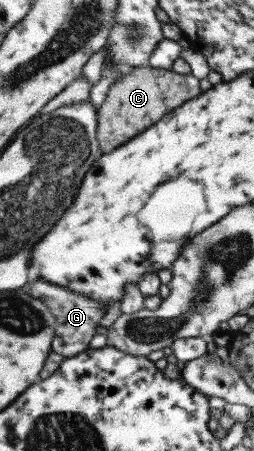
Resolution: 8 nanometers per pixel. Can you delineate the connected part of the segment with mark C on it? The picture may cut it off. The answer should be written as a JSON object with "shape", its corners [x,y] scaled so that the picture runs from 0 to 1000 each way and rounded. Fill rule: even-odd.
{"shape":[[[583,144],[512,151],[421,200],[398,233],[378,242],[378,310],[398,339],[445,335],[547,290],[626,268],[657,246],[705,237],[720,224],[783,211],[783,182],[752,164],[697,166],[681,155],[642,155]]]}

